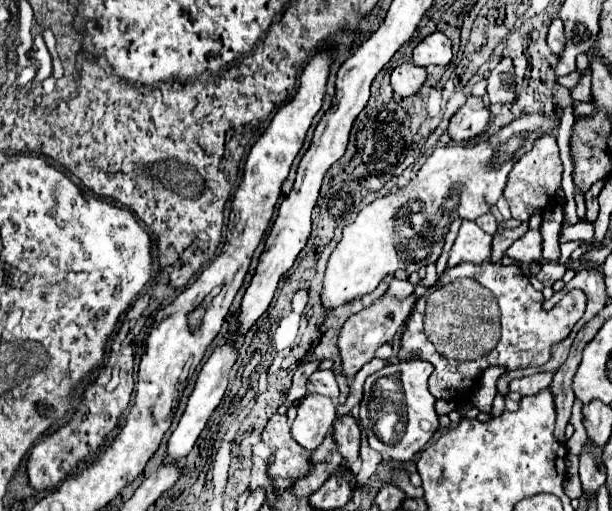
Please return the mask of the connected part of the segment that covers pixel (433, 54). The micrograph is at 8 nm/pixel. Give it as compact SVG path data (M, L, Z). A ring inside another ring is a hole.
M443 32L429 34L421 40L413 50L413 64L415 66L447 66L451 62L451 40Z

